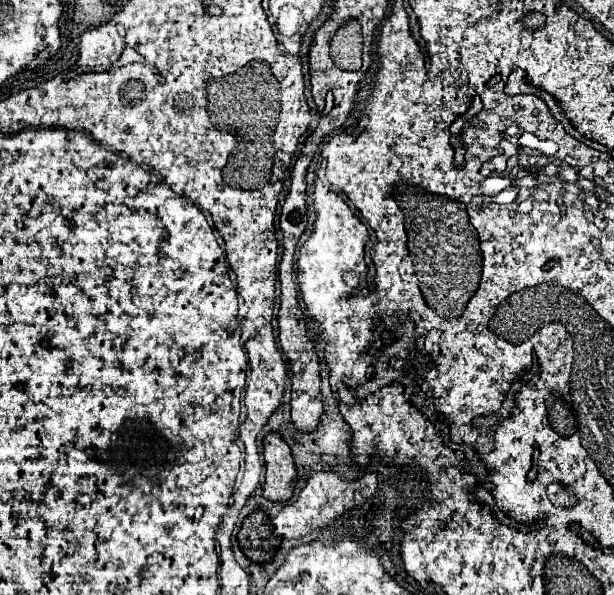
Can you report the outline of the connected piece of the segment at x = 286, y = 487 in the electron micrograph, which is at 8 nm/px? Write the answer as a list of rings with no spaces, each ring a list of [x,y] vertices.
[[[271,431],[263,439],[263,455],[267,467],[263,497],[267,497],[269,501],[287,501],[293,495],[297,477],[289,445],[279,433]]]

